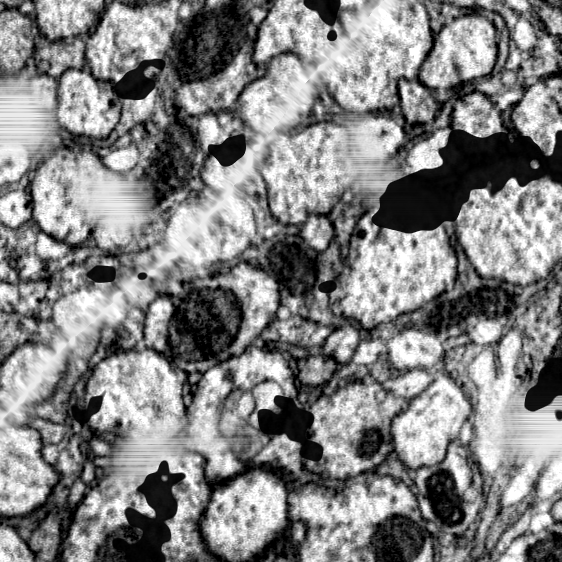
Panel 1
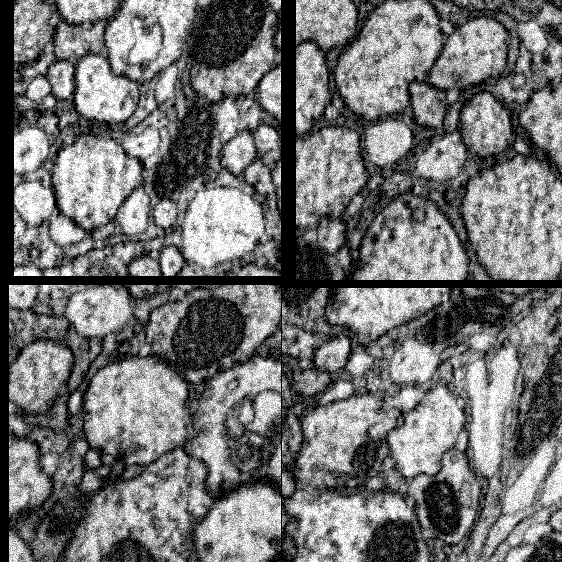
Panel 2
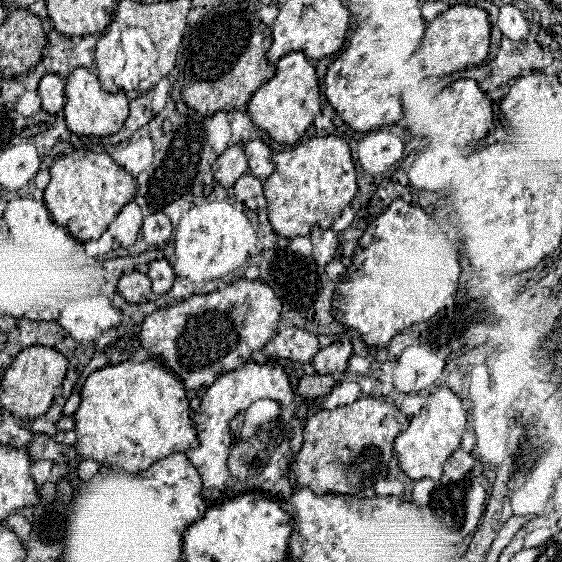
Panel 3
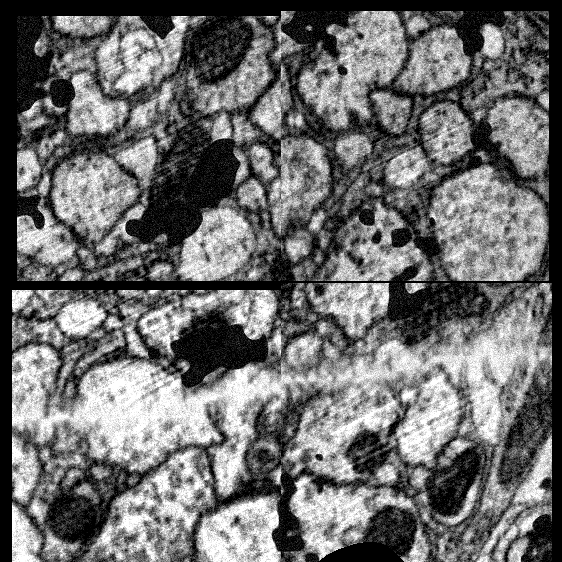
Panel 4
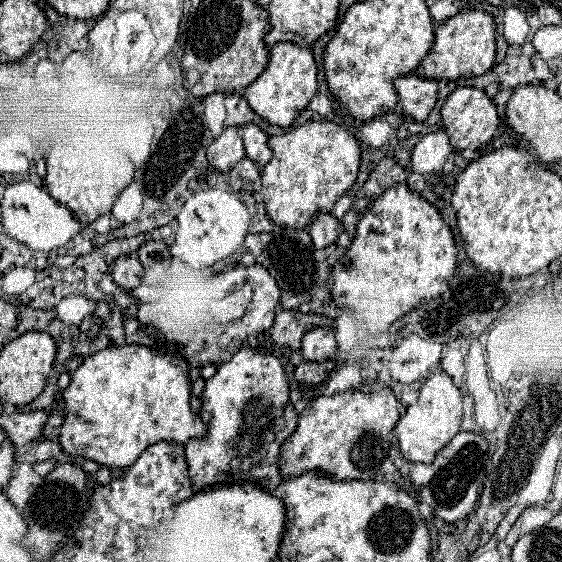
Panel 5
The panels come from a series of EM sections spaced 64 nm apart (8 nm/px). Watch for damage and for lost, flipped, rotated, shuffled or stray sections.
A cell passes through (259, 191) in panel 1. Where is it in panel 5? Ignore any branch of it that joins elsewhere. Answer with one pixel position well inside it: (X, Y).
(245, 177)

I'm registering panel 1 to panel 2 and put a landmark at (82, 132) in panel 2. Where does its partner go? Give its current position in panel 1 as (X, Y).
(64, 143)

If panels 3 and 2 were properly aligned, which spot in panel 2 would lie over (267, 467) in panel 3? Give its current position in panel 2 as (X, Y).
(271, 460)

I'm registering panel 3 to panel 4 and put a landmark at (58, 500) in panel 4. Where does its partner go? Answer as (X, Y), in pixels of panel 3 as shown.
(41, 503)

